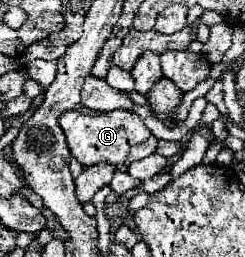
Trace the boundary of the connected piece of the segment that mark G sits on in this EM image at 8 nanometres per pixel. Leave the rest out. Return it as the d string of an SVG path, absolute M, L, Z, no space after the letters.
M69 110L59 118L59 126L65 132L67 146L71 154L87 168L97 162L115 162L121 166L129 156L131 146L145 142L151 136L151 130L141 122L141 118L131 110L113 110L105 114L85 114L79 110Z

